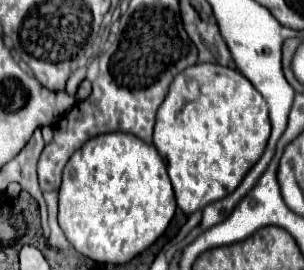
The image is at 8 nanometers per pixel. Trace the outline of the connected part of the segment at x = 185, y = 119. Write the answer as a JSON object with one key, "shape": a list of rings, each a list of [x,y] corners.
{"shape":[[[220,64],[188,66],[170,84],[154,126],[154,146],[166,162],[178,208],[192,214],[230,194],[262,156],[268,136],[266,100],[240,72]]]}

